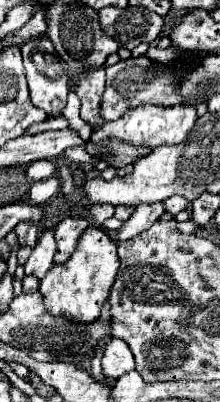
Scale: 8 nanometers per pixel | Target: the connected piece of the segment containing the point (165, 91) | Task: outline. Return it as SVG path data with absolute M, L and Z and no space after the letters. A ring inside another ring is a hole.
M145 56L119 60L115 66L109 66L107 80L109 80L109 84L107 84L103 98L101 98L101 118L105 122L117 120L129 108L137 108L137 106L145 106L145 104L161 104L161 106L179 104L179 98L175 96L175 90L177 90L175 74L169 72L167 68L151 62Z

